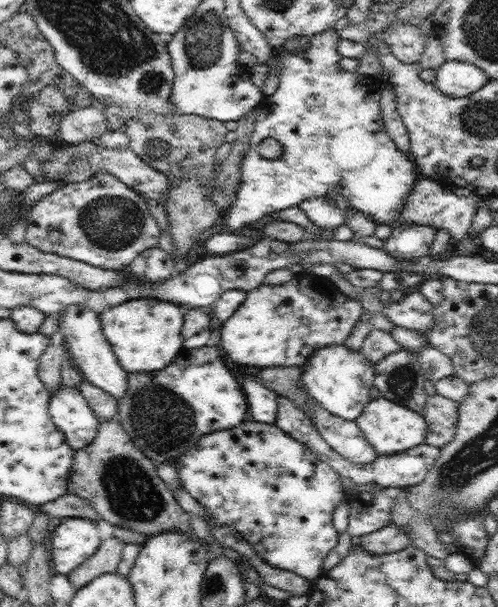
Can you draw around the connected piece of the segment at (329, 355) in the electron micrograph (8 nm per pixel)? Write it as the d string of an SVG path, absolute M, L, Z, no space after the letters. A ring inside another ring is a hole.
M343 342L324 346L301 368L301 379L313 399L332 414L344 420L356 420L371 401L370 388L375 379L375 364L361 350L352 350Z

